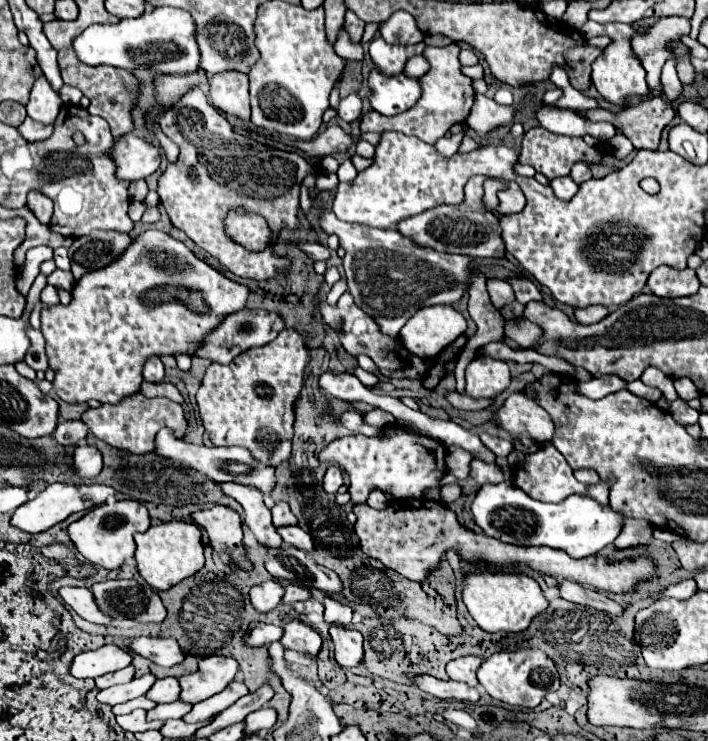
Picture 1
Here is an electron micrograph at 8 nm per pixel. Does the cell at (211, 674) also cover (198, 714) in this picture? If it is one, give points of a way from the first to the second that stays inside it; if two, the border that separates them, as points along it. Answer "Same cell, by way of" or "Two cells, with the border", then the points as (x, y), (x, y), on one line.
Two cells, with the border (192, 706), (195, 703), (209, 699), (209, 697), (213, 697), (213, 695), (218, 695), (234, 680)

